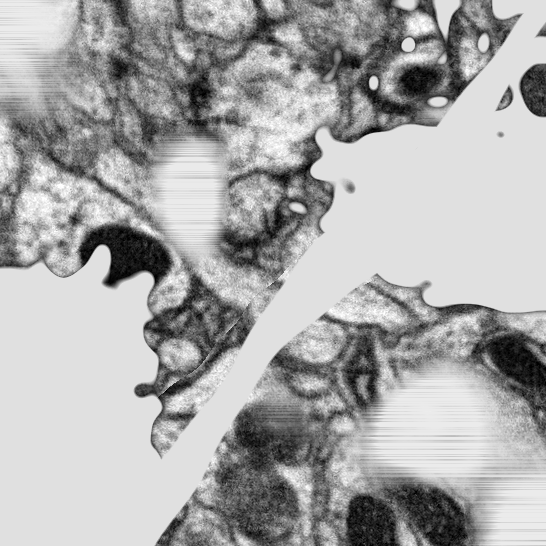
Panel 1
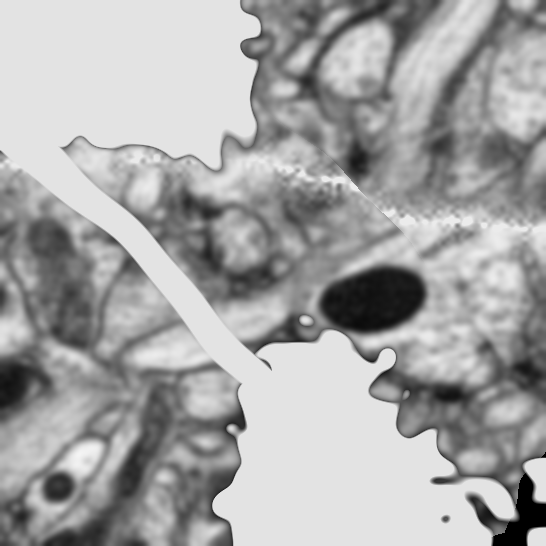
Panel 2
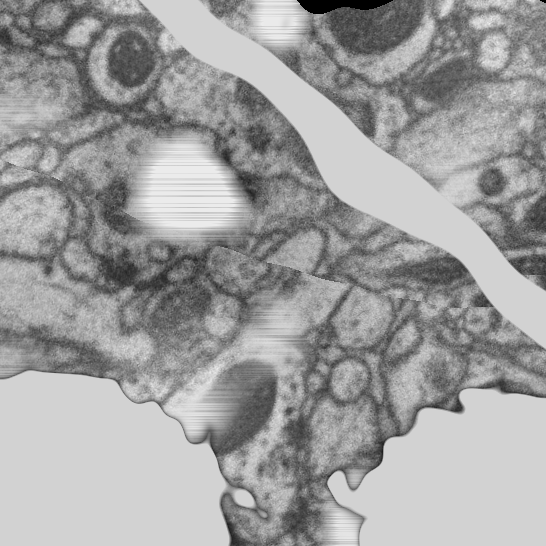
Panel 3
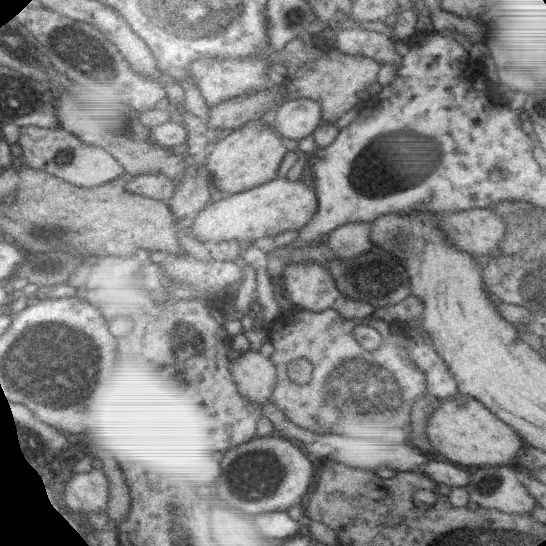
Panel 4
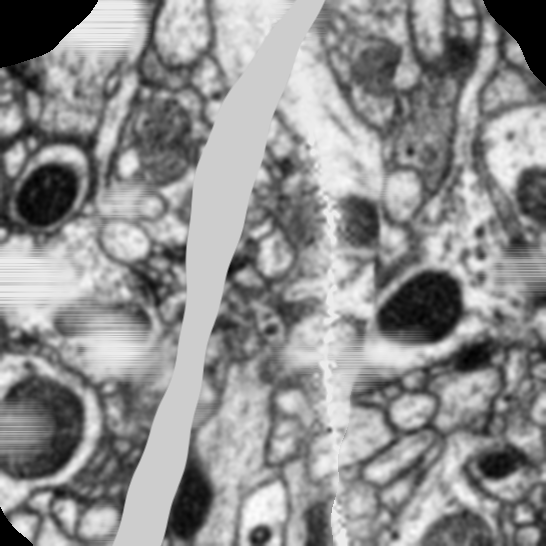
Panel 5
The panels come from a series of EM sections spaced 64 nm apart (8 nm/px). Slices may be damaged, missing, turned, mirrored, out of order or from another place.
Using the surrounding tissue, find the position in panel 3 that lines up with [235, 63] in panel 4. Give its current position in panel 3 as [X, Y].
[426, 392]

